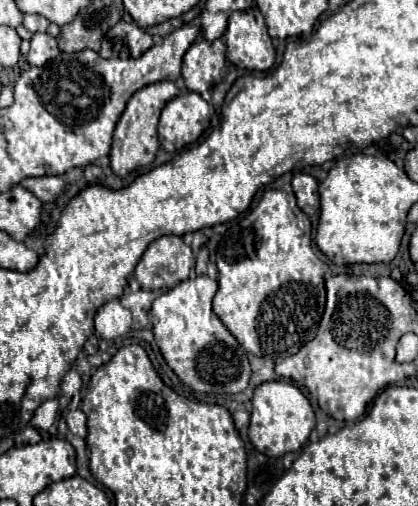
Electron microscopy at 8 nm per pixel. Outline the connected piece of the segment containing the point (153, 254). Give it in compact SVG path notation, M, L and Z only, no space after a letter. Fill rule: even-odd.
M160 236L154 240L140 262L134 276L146 290L166 290L186 280L194 266L194 254L180 236Z

